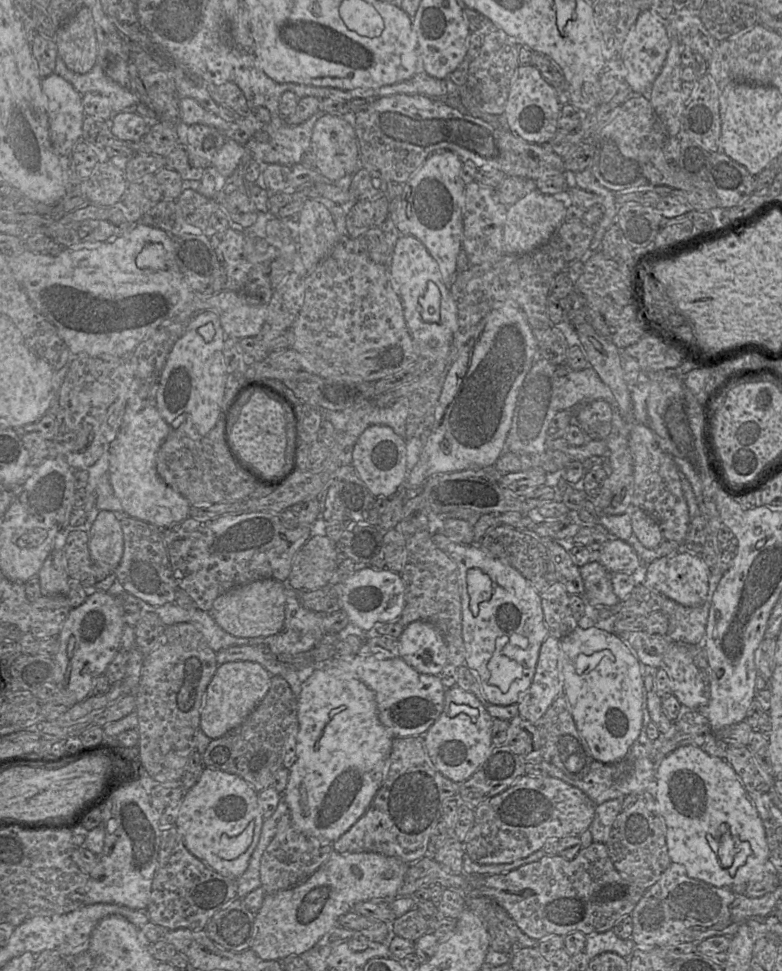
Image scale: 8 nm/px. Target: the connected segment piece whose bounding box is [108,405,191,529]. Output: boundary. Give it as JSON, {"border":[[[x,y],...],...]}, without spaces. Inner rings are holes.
{"border":[[[151,405],[125,421],[108,450],[109,481],[124,514],[160,529],[171,528],[190,516],[189,501],[168,486],[156,469],[157,452],[171,431],[156,406]]]}

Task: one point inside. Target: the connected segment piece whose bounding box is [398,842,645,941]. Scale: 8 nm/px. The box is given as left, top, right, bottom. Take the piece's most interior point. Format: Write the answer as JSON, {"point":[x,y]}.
{"point":[553,896]}

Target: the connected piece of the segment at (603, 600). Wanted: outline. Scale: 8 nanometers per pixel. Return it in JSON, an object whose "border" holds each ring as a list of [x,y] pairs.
{"border":[[[599,561],[589,562],[579,569],[585,586],[583,598],[590,607],[612,607],[620,601],[613,591],[612,573]]]}

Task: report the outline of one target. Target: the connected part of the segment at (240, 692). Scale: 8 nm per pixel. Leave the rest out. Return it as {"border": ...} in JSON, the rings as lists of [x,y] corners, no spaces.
{"border":[[[235,661],[218,665],[204,694],[199,729],[213,740],[239,726],[265,697],[271,677],[257,662]]]}

